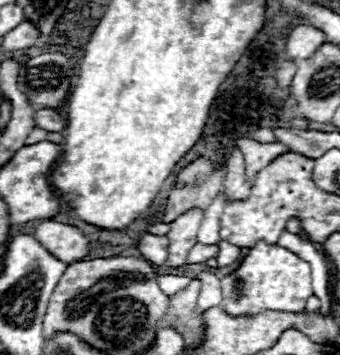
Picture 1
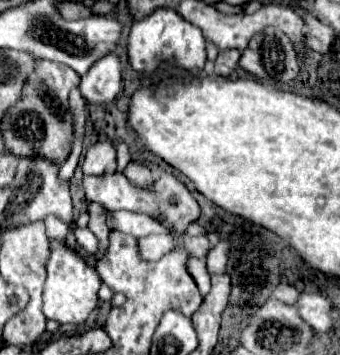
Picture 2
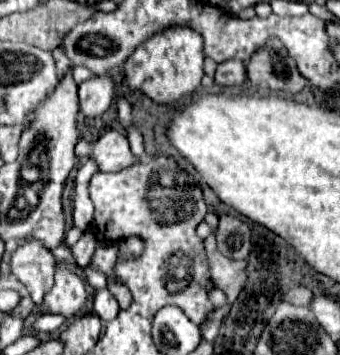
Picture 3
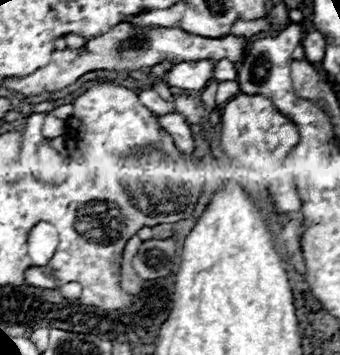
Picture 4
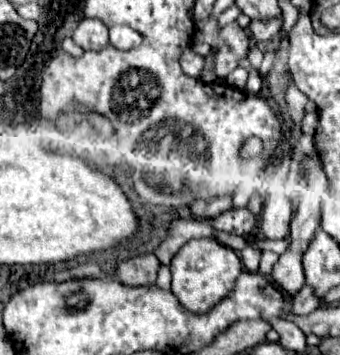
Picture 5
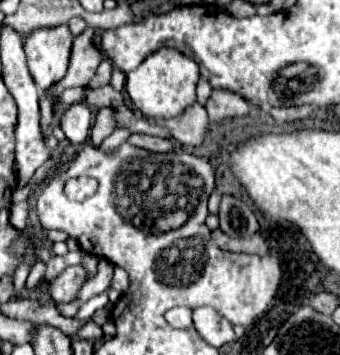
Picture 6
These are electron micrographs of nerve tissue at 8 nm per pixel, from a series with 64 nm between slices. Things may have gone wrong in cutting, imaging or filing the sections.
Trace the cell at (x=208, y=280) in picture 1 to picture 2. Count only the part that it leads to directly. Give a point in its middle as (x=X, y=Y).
(x=55, y=229)

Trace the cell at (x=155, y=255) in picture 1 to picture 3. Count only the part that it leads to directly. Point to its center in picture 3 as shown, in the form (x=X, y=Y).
(x=113, y=153)

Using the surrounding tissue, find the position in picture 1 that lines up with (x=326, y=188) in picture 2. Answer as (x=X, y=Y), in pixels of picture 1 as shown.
(x=183, y=22)

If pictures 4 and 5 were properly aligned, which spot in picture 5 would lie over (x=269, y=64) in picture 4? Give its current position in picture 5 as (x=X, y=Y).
(x=267, y=304)

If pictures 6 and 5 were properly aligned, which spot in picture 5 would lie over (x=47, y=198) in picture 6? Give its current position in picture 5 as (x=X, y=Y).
(x=279, y=131)

